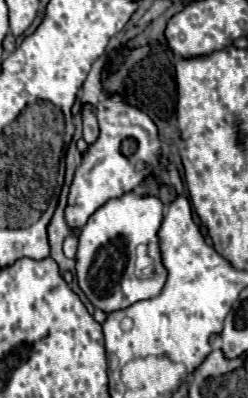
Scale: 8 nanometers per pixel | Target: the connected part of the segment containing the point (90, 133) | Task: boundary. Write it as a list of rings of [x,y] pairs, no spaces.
[[[82,105],[82,125],[84,125],[84,139],[86,143],[94,143],[98,137],[98,121],[94,115],[92,105]]]

